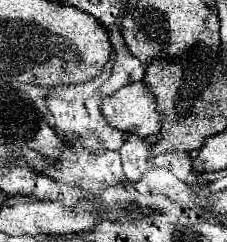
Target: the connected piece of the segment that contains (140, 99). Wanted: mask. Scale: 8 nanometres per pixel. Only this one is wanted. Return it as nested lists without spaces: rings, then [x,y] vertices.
[[[142,81],[124,85],[114,95],[104,97],[100,101],[100,111],[108,125],[124,133],[138,137],[158,133],[158,111],[154,109],[154,97],[142,89]]]

